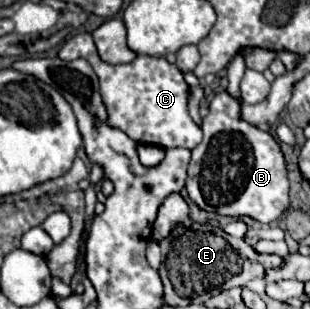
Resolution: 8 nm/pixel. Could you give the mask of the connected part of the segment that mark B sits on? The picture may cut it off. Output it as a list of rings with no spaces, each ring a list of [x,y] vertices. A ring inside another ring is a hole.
[[[219,92],[209,104],[209,114],[203,118],[203,140],[191,152],[189,176],[187,176],[187,192],[193,202],[197,202],[203,210],[225,214],[225,216],[251,216],[259,222],[277,220],[289,206],[289,180],[283,154],[279,150],[277,140],[255,128],[249,122],[241,122],[241,106],[229,92]]]

